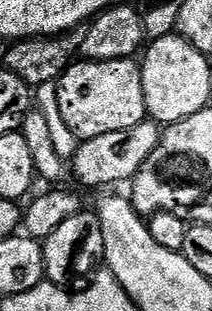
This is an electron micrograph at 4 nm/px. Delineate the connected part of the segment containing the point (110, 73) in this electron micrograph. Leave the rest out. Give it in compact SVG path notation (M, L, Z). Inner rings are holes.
M134 58L124 60L104 60L103 62L87 62L75 60L58 79L58 107L64 124L74 133L75 138L85 140L104 136L107 132L124 132L124 128L136 128L136 124L147 121L144 104L144 84L142 83L142 67Z

